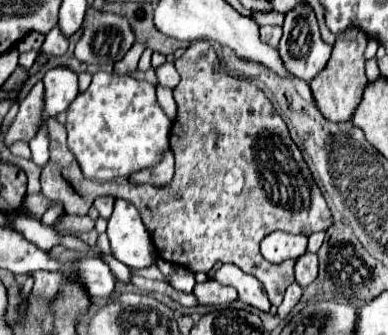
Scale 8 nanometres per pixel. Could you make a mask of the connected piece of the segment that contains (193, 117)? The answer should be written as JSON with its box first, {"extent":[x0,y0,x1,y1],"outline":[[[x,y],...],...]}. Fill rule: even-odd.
{"extent":[42,42,332,306],"outline":[[[192,42],[182,57],[175,61],[180,74],[180,84],[174,88],[174,98],[178,102],[178,110],[184,112],[184,118],[178,118],[172,126],[170,134],[170,150],[176,158],[176,174],[168,186],[156,188],[150,184],[130,184],[126,178],[118,178],[110,184],[100,184],[96,180],[88,180],[82,170],[78,170],[78,162],[70,154],[66,146],[66,130],[58,120],[48,118],[44,128],[50,138],[50,160],[42,170],[42,194],[46,198],[60,200],[68,214],[88,214],[94,198],[98,196],[116,196],[134,204],[142,216],[146,230],[160,254],[162,260],[180,264],[190,272],[208,272],[216,262],[230,262],[242,268],[244,272],[256,276],[270,298],[272,306],[278,306],[284,298],[284,290],[295,282],[294,260],[285,260],[280,264],[266,262],[258,250],[260,240],[274,232],[284,230],[292,234],[306,234],[326,230],[332,222],[326,200],[316,186],[298,146],[294,152],[294,142],[288,134],[286,122],[276,114],[272,102],[264,96],[260,88],[254,84],[230,76],[222,66],[216,52],[208,42]]]}

